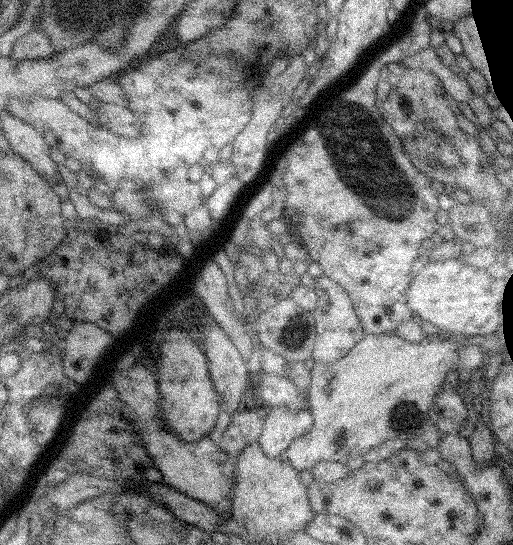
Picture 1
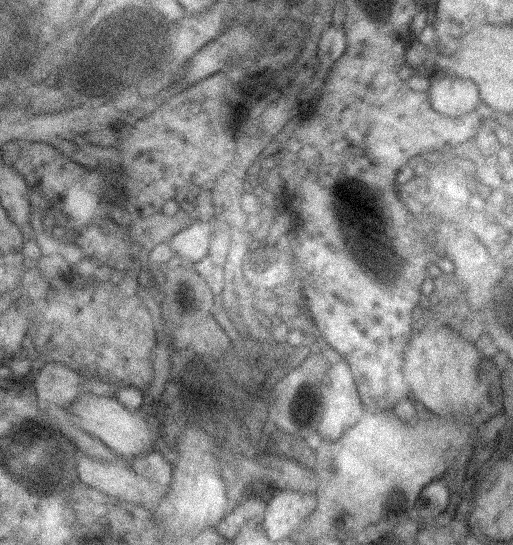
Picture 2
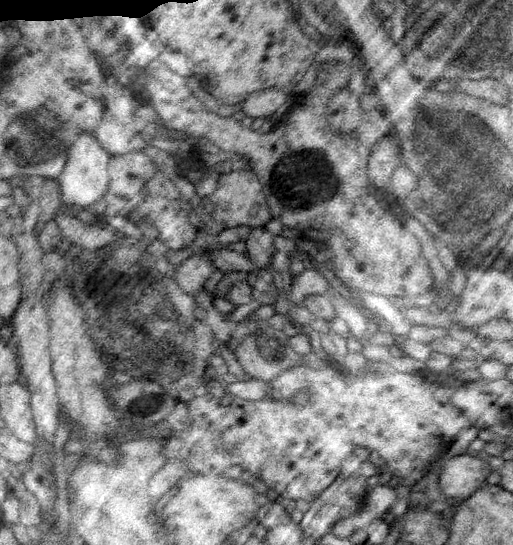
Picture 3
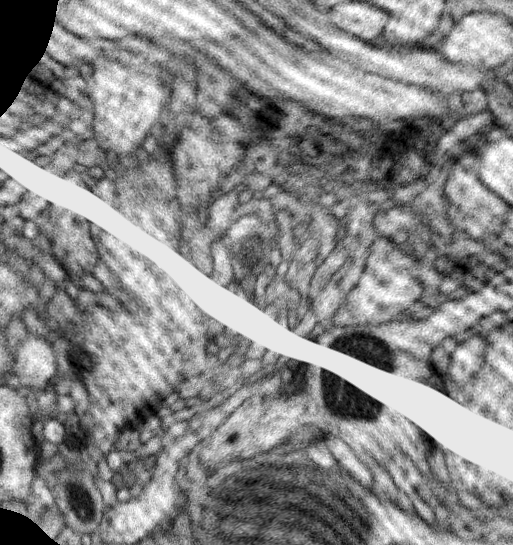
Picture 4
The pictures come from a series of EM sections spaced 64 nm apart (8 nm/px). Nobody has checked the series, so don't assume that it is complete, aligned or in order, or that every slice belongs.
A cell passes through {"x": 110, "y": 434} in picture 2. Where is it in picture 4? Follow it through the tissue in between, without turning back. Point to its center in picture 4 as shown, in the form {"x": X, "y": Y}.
{"x": 506, "y": 167}

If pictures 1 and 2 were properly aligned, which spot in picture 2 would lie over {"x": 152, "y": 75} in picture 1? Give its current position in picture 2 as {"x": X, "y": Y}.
{"x": 153, "y": 119}

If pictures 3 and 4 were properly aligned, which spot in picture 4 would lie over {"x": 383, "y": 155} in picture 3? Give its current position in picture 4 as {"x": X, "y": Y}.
{"x": 354, "y": 463}

